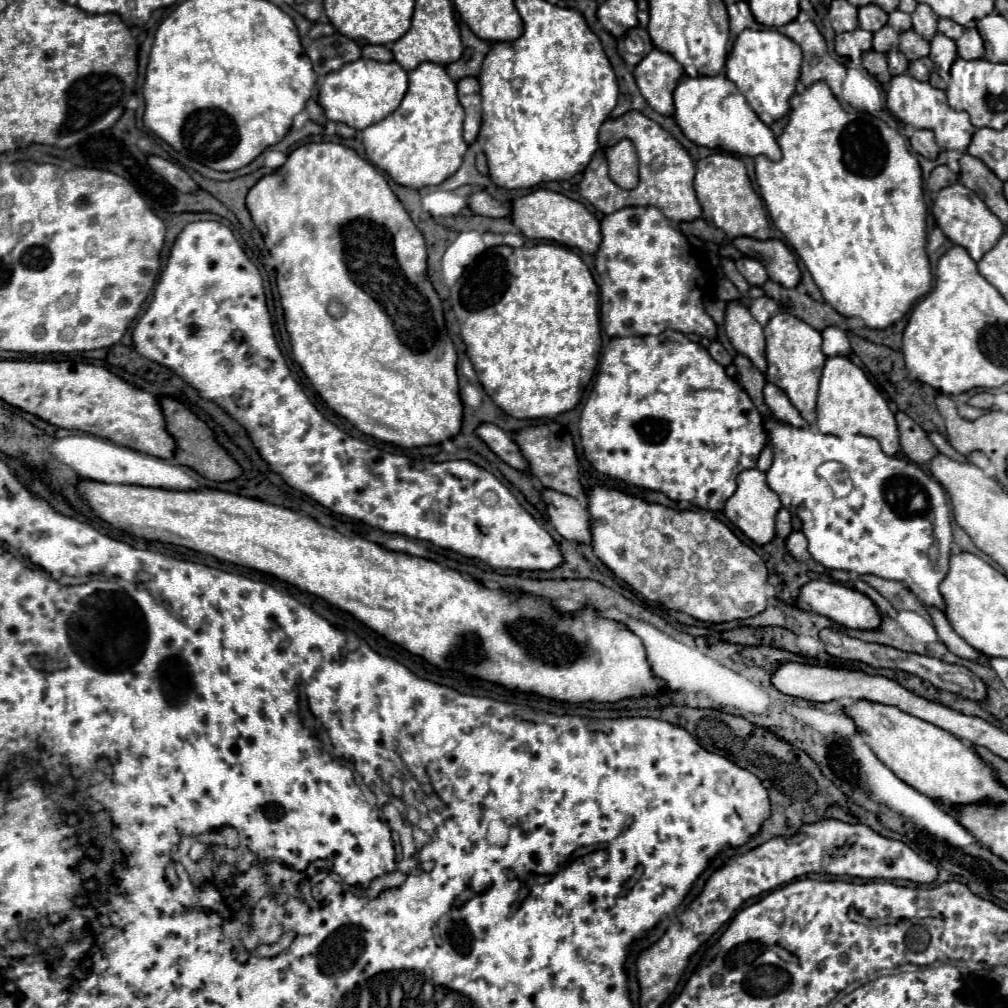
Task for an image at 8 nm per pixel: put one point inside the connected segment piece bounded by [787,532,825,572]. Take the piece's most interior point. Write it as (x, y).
(796, 544)

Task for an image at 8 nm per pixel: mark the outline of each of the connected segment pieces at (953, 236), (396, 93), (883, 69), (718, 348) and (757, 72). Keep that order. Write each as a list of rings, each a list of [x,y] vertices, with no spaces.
[[[951,184],[937,192],[937,198],[933,202],[933,216],[937,220],[937,226],[943,230],[943,234],[953,242],[963,246],[969,256],[979,262],[985,252],[989,252],[997,240],[1003,234],[1001,220],[985,206],[985,202],[963,184]]]
[[[359,58],[345,64],[341,70],[323,78],[317,94],[317,102],[323,106],[325,116],[333,122],[345,122],[355,130],[363,130],[397,110],[407,92],[407,72],[395,62],[377,62]]]
[[[865,52],[863,56],[863,68],[875,76],[881,84],[887,84],[891,80],[891,72],[889,72],[889,66],[887,66],[887,58],[885,54],[879,54],[879,52]]]
[[[713,340],[713,342],[711,342],[711,346],[709,346],[707,350],[709,350],[711,358],[713,358],[713,360],[717,360],[717,364],[721,364],[721,366],[729,366],[729,364],[733,362],[733,358],[727,354],[727,350],[723,348],[723,344],[721,344],[719,340]]]
[[[743,30],[737,36],[725,64],[725,76],[735,82],[739,92],[747,98],[749,106],[765,124],[773,124],[789,112],[789,98],[795,92],[799,70],[801,48],[777,30]]]

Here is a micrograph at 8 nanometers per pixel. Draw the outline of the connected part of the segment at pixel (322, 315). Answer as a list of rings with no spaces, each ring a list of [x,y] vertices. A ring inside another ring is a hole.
[[[311,142],[303,144],[297,150],[293,150],[287,156],[287,162],[273,174],[263,176],[247,194],[247,208],[251,212],[251,218],[255,226],[261,230],[265,246],[269,254],[275,258],[277,266],[277,288],[281,296],[281,306],[285,312],[285,326],[291,338],[291,350],[295,362],[303,368],[305,376],[317,390],[317,394],[327,402],[331,410],[335,410],[339,416],[349,420],[357,430],[361,430],[367,436],[379,438],[383,442],[397,444],[401,448],[419,448],[419,446],[431,446],[431,444],[441,444],[449,438],[455,438],[461,432],[463,424],[463,404],[459,398],[459,382],[457,382],[457,352],[455,346],[447,334],[445,328],[445,316],[443,316],[443,306],[441,300],[431,286],[427,278],[427,250],[425,250],[425,240],[423,234],[417,230],[417,226],[411,222],[409,214],[393,194],[391,186],[383,178],[381,172],[361,156],[357,156],[355,150],[335,144],[335,142]],[[337,300],[339,304],[345,306],[345,314],[335,318],[327,312],[329,302]]]

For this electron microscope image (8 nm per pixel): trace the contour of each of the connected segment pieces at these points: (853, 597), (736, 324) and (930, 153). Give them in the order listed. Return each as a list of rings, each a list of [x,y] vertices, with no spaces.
[[[811,580],[809,584],[805,584],[801,588],[801,600],[805,604],[811,606],[813,612],[819,612],[824,617],[831,618],[831,621],[845,626],[845,628],[853,628],[853,630],[877,630],[881,626],[881,612],[877,608],[877,604],[865,596],[859,590],[835,584],[835,582],[823,582],[823,580]]]
[[[739,302],[727,304],[725,334],[739,354],[747,356],[759,372],[767,372],[763,328],[761,324],[757,324],[757,320],[753,320],[749,310]]]
[[[915,130],[915,134],[909,138],[909,142],[911,142],[911,148],[917,154],[921,154],[921,156],[925,156],[929,160],[935,160],[937,154],[941,152],[931,130]]]

